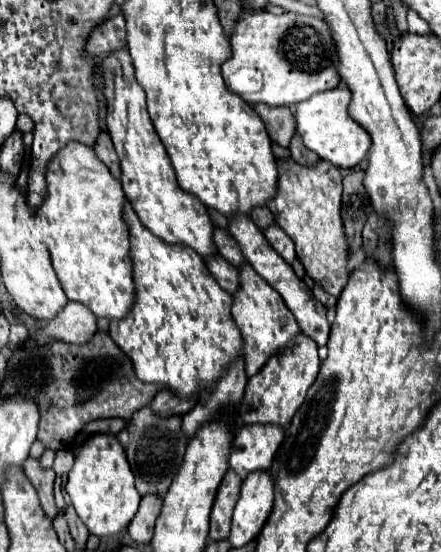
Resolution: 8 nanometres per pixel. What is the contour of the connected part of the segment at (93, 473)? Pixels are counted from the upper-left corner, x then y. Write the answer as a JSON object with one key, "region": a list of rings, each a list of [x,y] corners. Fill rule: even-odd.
{"region":[[[96,434],[84,444],[84,448],[76,456],[76,462],[68,474],[66,492],[72,500],[72,506],[76,508],[78,518],[86,524],[90,534],[114,536],[124,528],[128,528],[130,520],[138,512],[140,494],[134,488],[134,476],[132,476],[130,464],[116,436]]]}

